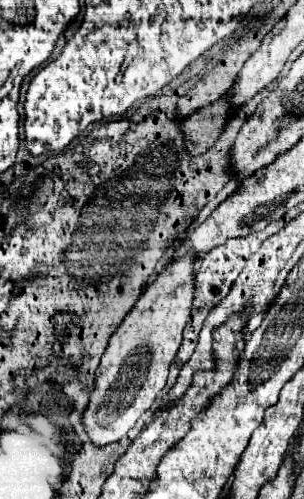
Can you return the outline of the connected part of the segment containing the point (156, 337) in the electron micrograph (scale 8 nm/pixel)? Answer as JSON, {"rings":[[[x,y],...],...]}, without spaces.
{"rings":[[[177,260],[161,270],[111,336],[95,372],[95,390],[89,394],[89,404],[83,412],[83,428],[93,446],[101,448],[119,442],[165,388],[169,366],[181,346],[181,332],[191,312],[193,268],[193,260]]]}

